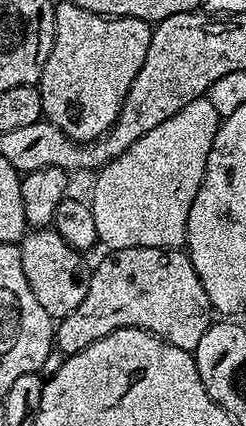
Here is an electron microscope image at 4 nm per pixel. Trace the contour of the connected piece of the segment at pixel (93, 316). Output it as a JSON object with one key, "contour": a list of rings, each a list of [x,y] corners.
{"contour":[[[116,248],[106,254],[108,256],[99,265],[94,265],[89,290],[85,290],[81,306],[56,323],[54,347],[68,357],[117,330],[140,328],[181,350],[194,353],[197,342],[201,342],[205,330],[213,323],[213,309],[209,294],[205,294],[205,286],[201,286],[201,278],[197,278],[197,270],[186,251],[179,248]]]}

